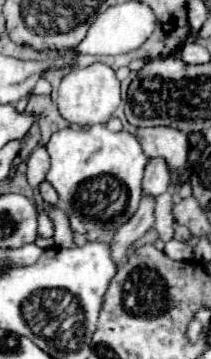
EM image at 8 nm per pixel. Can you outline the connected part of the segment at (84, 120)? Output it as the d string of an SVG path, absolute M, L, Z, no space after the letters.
M91 64L87 68L75 68L59 84L57 108L59 108L59 114L69 124L77 124L83 128L91 124L107 124L111 114L119 106L119 102L121 102L119 80L115 78L115 72L105 64Z

